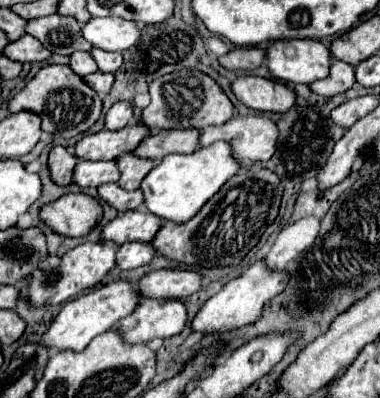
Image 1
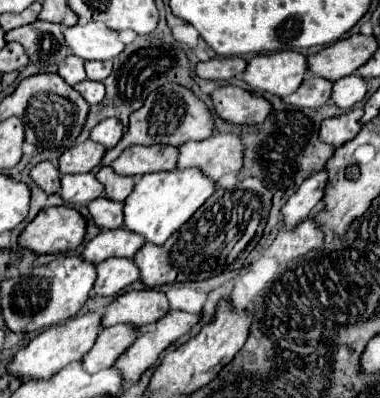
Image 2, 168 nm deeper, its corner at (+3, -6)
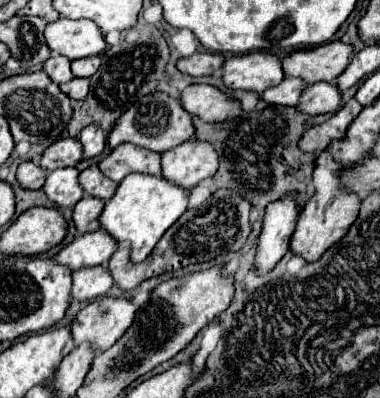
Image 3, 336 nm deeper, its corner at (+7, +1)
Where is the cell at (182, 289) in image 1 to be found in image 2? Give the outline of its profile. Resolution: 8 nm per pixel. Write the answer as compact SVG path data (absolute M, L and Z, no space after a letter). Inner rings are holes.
M131 290L117 296L101 318L101 328L115 324L129 324L143 330L147 324L157 322L169 310L167 296L157 290Z

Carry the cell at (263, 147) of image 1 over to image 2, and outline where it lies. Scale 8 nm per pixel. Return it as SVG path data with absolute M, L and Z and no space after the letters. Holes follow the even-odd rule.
M213 134L201 142L179 146L177 168L199 168L217 182L223 174L241 170L241 138L237 134Z

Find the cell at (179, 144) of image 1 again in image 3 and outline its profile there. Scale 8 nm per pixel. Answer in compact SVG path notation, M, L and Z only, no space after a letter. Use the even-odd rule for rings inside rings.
M119 145L101 163L99 169L113 181L125 179L129 173L161 173L161 153L149 153L149 149L137 149L135 145Z

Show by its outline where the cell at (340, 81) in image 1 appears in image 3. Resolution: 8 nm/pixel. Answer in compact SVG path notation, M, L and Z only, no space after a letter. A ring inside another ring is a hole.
M285 77L277 87L263 91L263 99L271 105L297 105L305 87L307 87L307 81L299 77Z

